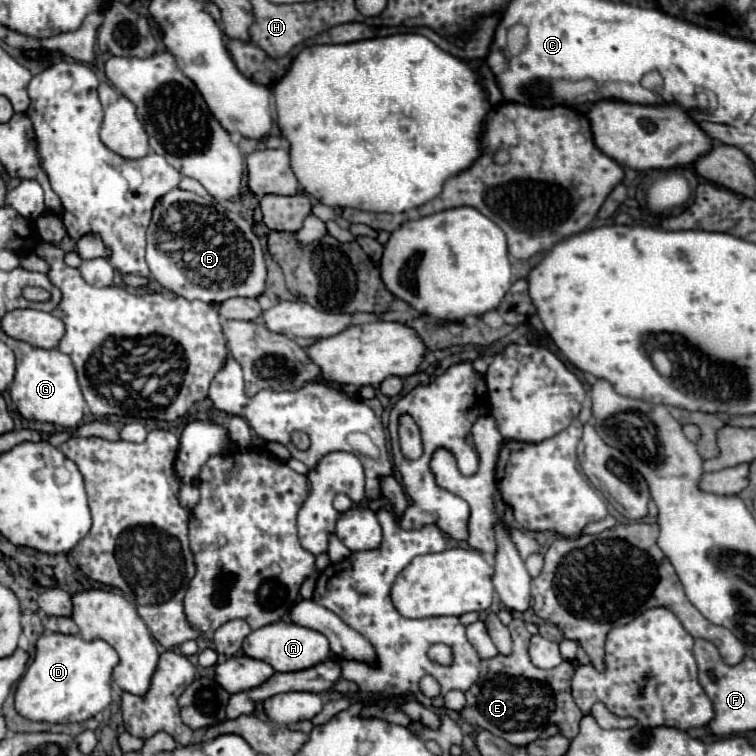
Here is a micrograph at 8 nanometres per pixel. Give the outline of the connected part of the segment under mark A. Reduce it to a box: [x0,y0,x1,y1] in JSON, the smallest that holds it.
[242,622,330,672]

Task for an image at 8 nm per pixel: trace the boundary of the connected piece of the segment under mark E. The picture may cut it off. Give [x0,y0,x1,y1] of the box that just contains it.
[460,618,576,746]

